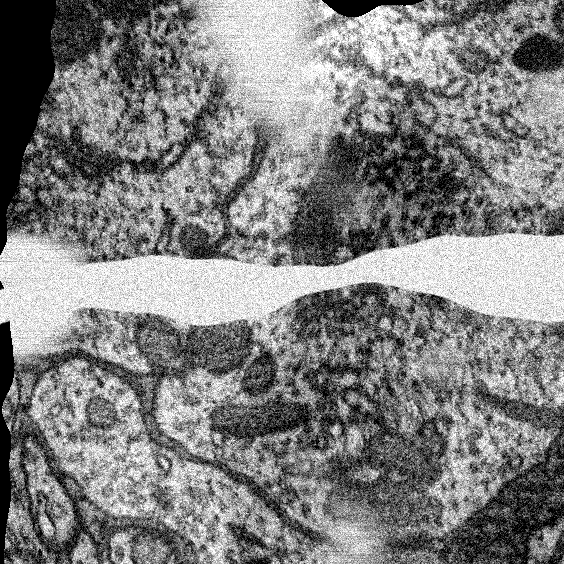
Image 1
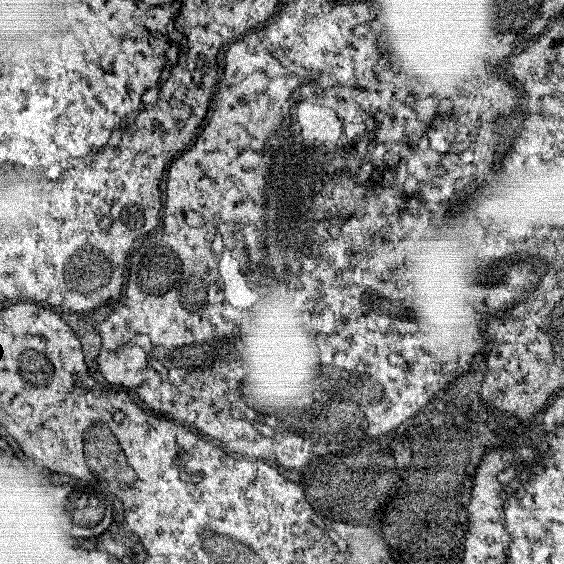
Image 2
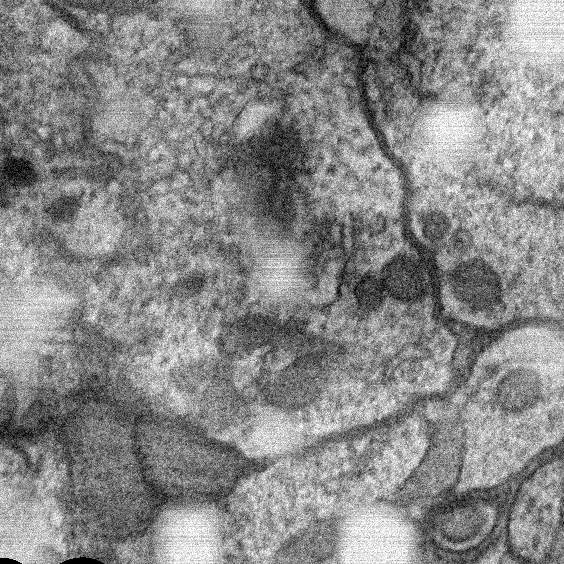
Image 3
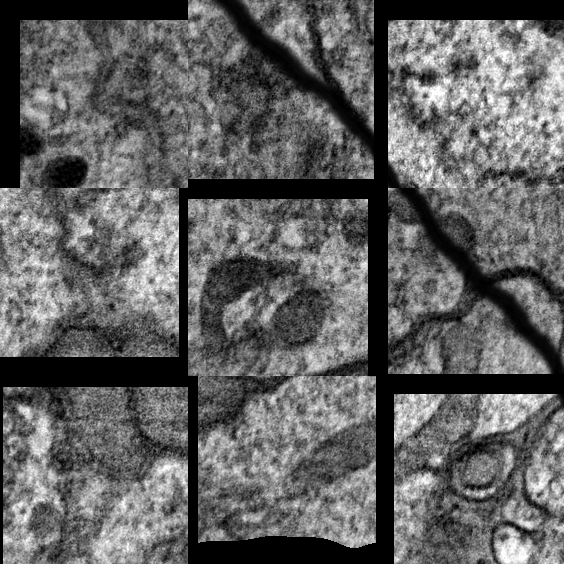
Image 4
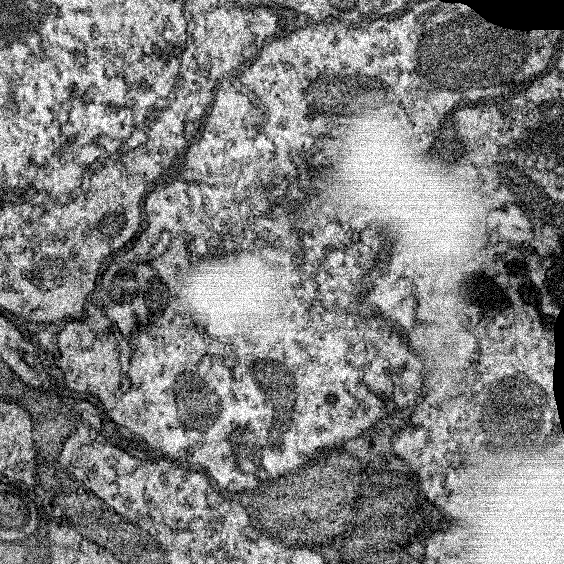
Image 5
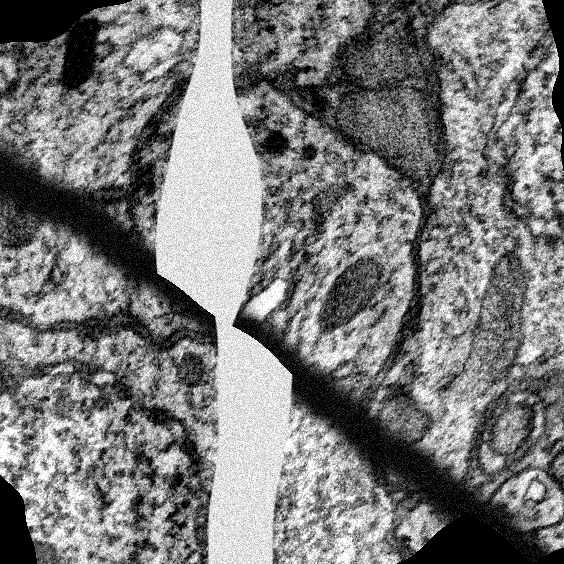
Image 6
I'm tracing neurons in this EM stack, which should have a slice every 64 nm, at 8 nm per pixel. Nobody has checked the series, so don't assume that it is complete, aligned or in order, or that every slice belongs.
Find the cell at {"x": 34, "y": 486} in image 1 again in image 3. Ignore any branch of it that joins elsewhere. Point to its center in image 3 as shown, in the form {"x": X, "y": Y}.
{"x": 534, "y": 520}

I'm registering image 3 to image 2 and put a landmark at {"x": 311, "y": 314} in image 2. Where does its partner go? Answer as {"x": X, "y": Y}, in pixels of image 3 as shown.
{"x": 249, "y": 306}

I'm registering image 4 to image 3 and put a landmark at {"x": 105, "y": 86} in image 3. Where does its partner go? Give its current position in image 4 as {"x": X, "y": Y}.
{"x": 110, "y": 47}

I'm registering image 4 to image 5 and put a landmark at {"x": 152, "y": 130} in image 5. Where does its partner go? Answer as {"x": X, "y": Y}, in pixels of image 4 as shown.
{"x": 366, "y": 66}

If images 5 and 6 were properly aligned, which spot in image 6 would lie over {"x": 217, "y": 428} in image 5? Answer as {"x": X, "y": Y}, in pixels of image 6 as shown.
{"x": 378, "y": 245}

